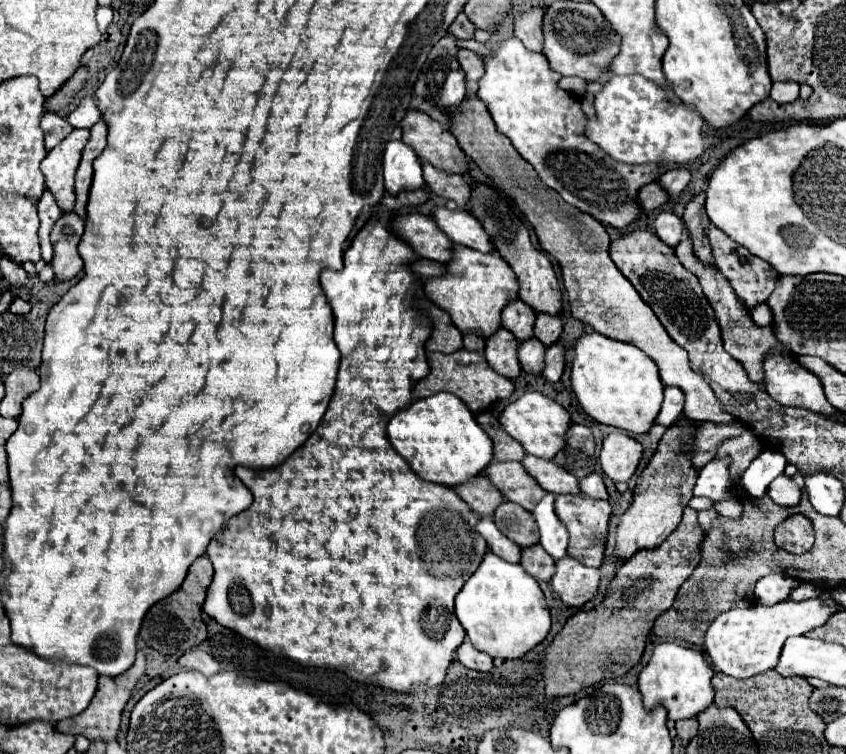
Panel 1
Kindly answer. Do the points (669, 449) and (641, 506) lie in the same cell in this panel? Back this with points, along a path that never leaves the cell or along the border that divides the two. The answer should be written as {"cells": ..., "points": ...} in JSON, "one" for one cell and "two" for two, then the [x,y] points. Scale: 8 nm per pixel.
{"cells":"one","points":[[661,478]]}

